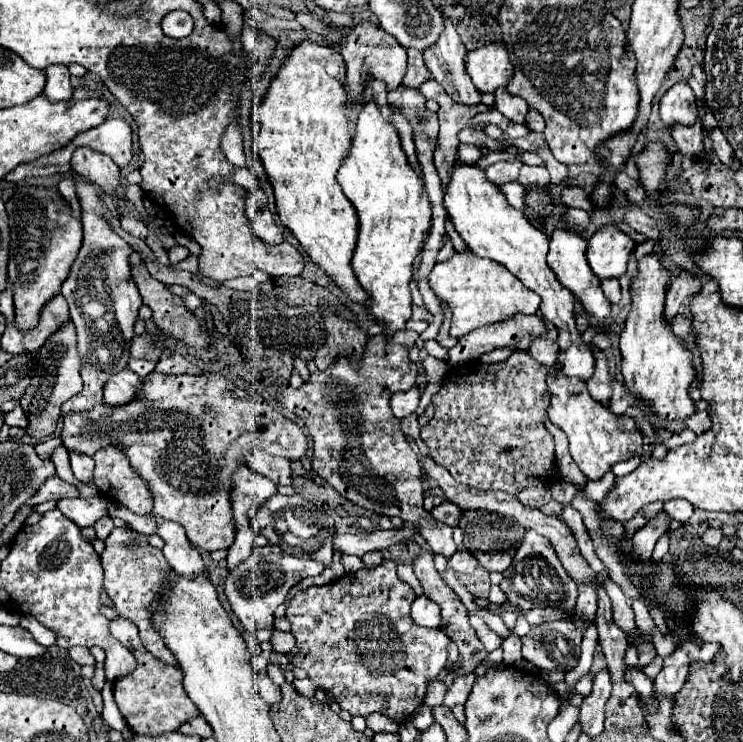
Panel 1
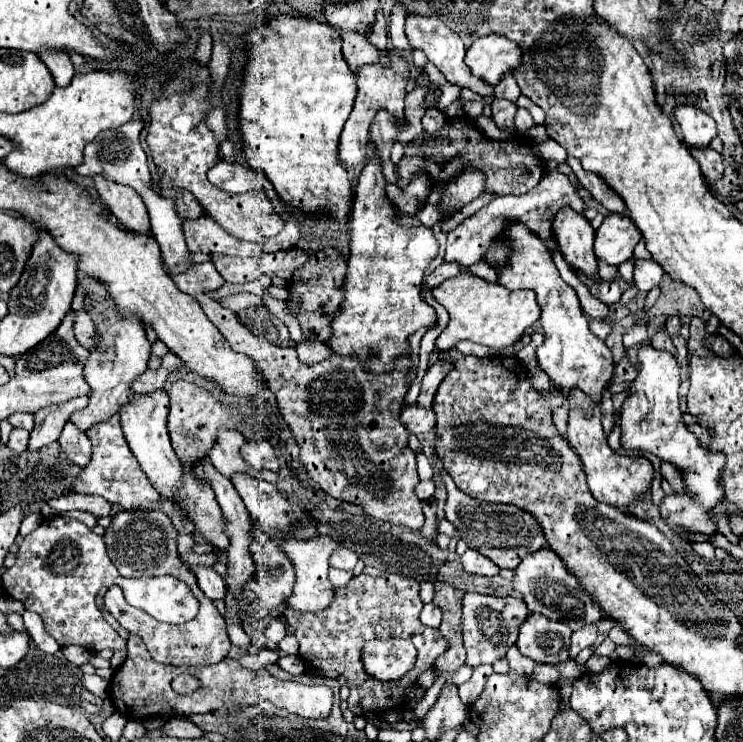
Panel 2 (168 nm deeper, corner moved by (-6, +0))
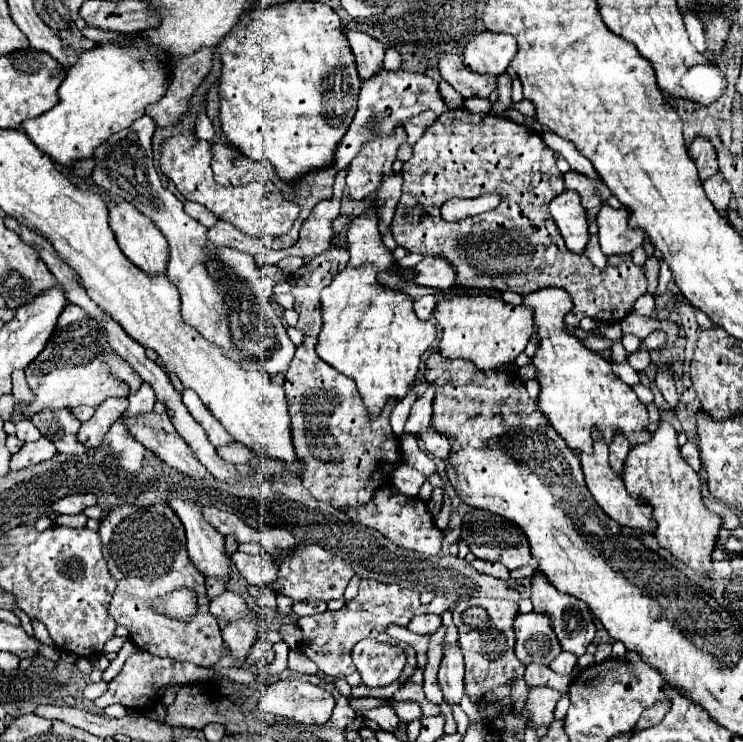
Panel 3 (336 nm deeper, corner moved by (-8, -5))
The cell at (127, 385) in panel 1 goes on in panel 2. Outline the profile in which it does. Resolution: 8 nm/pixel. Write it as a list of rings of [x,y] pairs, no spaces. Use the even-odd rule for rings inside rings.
[[[157,389],[151,393],[133,393],[133,399],[129,399],[129,403],[125,403],[119,409],[123,433],[133,455],[141,463],[141,469],[145,471],[149,481],[157,487],[157,491],[165,499],[175,495],[177,485],[181,481],[181,465],[175,457],[175,451],[169,441],[169,433],[167,433],[167,413],[169,413],[169,397],[163,389]]]

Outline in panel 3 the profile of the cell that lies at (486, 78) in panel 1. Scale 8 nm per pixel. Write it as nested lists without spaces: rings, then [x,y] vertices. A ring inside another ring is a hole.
[[[485,30],[469,38],[463,52],[463,64],[467,70],[499,76],[507,72],[507,66],[515,54],[517,42],[513,36]]]

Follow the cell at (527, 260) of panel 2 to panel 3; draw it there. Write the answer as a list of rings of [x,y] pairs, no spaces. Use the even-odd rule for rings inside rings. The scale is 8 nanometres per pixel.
[[[543,288],[523,296],[523,304],[533,308],[533,320],[541,336],[539,350],[533,358],[533,364],[537,366],[537,380],[541,386],[537,406],[555,428],[555,432],[567,442],[567,446],[575,454],[591,454],[593,428],[603,434],[607,444],[613,442],[613,436],[617,432],[621,432],[631,446],[647,442],[647,438],[651,438],[651,432],[647,430],[649,416],[645,404],[635,396],[629,384],[621,382],[613,374],[611,364],[605,358],[585,348],[581,340],[573,338],[565,328],[563,318],[573,308],[569,294],[561,288]]]

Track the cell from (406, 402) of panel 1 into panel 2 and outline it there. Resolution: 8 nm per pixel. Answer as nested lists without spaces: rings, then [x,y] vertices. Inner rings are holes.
[[[417,403],[401,407],[401,423],[415,435],[427,433],[435,425],[435,413]]]

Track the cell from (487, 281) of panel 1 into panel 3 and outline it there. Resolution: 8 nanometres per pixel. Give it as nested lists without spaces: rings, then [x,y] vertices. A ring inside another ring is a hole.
[[[447,296],[437,308],[435,318],[443,332],[439,352],[445,358],[471,360],[479,370],[499,368],[513,362],[531,340],[535,332],[533,310],[527,306],[511,306],[499,298],[489,296]]]

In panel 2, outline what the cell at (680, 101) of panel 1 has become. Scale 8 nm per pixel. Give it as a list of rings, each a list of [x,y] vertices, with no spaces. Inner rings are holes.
[[[677,105],[673,107],[673,117],[681,127],[683,141],[691,147],[707,147],[717,135],[715,121],[695,105]]]

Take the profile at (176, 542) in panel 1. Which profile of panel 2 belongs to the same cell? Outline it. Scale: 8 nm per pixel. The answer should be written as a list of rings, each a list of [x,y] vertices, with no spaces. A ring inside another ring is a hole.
[[[185,563],[185,565],[193,571],[193,575],[197,577],[197,583],[199,583],[199,587],[201,587],[201,591],[203,591],[209,599],[217,601],[217,599],[223,599],[223,597],[225,597],[225,581],[217,575],[217,571],[215,571],[213,567],[191,565],[191,563]]]

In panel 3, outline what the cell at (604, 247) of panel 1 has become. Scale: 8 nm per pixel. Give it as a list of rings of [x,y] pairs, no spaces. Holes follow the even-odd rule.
[[[603,204],[597,214],[597,224],[599,242],[605,256],[631,254],[645,240],[639,230],[631,230],[631,226],[627,226],[627,210],[623,208],[615,210],[609,204]]]

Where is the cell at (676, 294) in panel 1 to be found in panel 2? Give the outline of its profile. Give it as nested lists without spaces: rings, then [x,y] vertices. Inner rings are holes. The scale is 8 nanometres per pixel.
[[[665,325],[651,337],[651,341],[653,341],[653,345],[659,349],[667,349],[667,351],[675,351],[675,347],[673,347],[673,341],[671,341],[671,335],[667,333],[667,329],[665,329]]]

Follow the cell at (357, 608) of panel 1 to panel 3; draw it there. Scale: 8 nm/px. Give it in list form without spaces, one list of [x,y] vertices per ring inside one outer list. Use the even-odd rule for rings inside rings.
[[[361,580],[359,584],[359,594],[355,600],[347,602],[341,610],[337,612],[323,612],[323,614],[315,614],[315,616],[307,616],[301,618],[297,622],[297,626],[303,630],[303,642],[299,646],[299,650],[311,658],[319,670],[325,676],[335,676],[335,678],[343,678],[347,680],[351,686],[353,682],[361,682],[361,676],[351,660],[351,648],[363,640],[363,638],[379,638],[379,640],[387,640],[391,644],[395,644],[387,634],[385,628],[389,624],[399,624],[399,626],[407,626],[417,614],[437,614],[441,615],[445,610],[453,610],[457,601],[445,598],[445,596],[437,596],[429,606],[423,606],[419,602],[419,594],[415,590],[407,590],[407,588],[399,588],[393,584],[381,584],[375,580]]]

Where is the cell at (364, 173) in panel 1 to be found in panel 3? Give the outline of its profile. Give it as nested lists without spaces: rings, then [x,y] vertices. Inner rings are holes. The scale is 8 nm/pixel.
[[[375,206],[365,208],[361,216],[353,218],[347,230],[349,240],[349,262],[343,272],[339,272],[333,282],[321,292],[321,318],[323,326],[319,332],[319,342],[315,346],[319,358],[351,378],[357,384],[357,390],[363,398],[363,404],[367,406],[369,414],[381,414],[383,406],[393,400],[403,400],[413,386],[417,378],[417,366],[421,356],[427,352],[431,342],[435,340],[437,328],[429,322],[421,322],[413,312],[413,298],[403,288],[387,288],[377,282],[377,274],[383,270],[391,270],[395,274],[401,274],[401,268],[395,270],[395,260],[391,256],[391,250],[383,246],[381,234],[377,230],[377,216]]]

